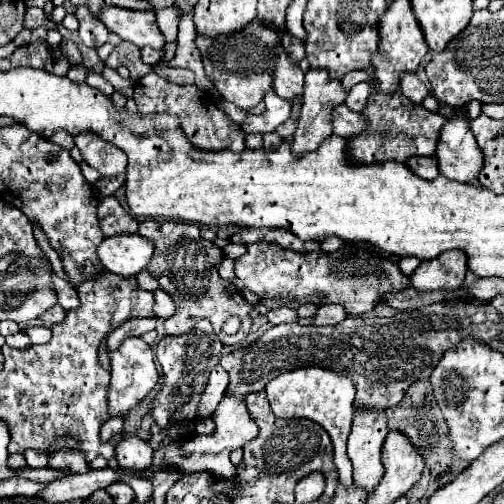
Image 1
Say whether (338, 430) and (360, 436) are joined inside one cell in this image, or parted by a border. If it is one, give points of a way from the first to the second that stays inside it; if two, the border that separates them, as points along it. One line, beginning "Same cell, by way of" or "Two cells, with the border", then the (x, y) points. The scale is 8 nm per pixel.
Two cells, with the border (353, 483), (352, 463), (349, 459), (349, 456), (347, 455), (346, 448), (347, 441), (351, 432), (354, 412), (356, 411), (356, 409)

